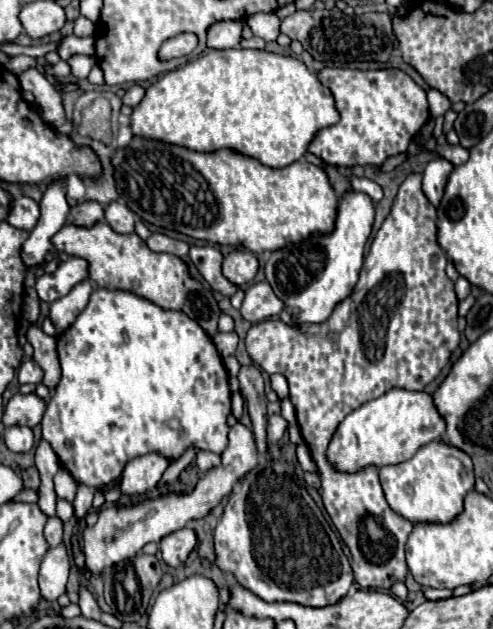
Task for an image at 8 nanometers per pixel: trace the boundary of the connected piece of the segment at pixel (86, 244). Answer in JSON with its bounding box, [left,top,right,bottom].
[52,223,222,335]

